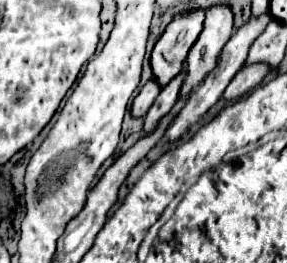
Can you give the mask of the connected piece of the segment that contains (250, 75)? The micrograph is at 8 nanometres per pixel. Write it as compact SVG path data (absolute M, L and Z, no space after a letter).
M251 63L251 65L243 67L243 69L231 79L231 83L227 85L223 97L225 97L227 101L233 101L233 99L239 99L239 97L247 95L253 87L257 87L257 85L263 81L263 77L265 77L269 71L271 71L271 67L267 67L267 63Z

